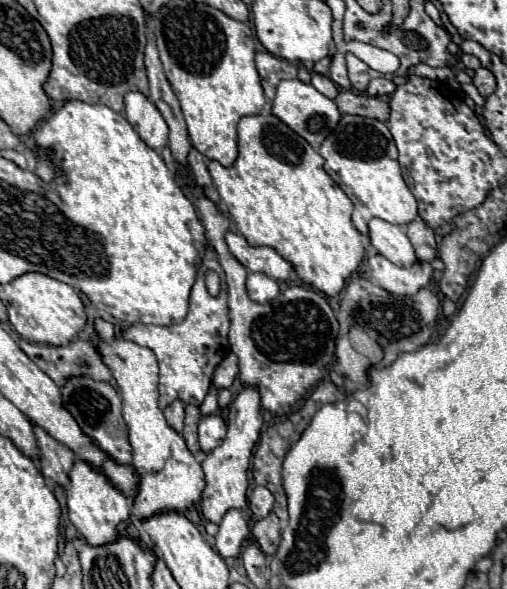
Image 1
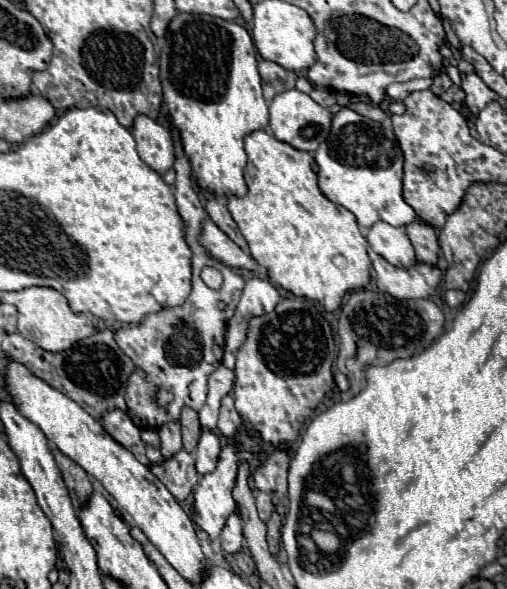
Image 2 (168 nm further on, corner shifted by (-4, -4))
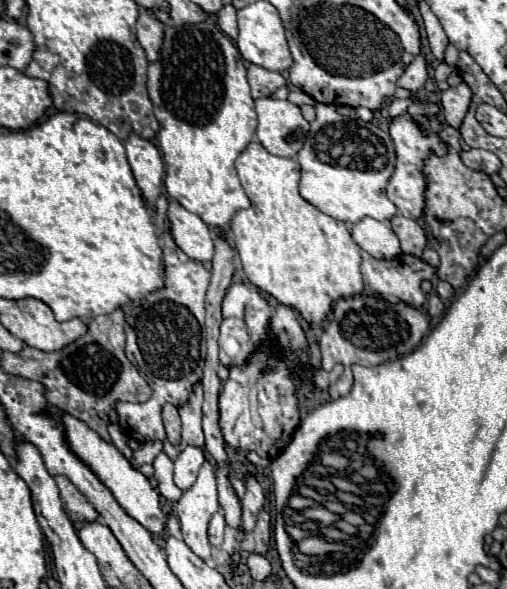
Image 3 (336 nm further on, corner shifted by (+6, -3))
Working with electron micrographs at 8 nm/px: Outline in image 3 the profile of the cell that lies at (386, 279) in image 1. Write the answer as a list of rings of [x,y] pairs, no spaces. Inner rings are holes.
[[[361,253],[363,263],[361,263],[361,273],[363,273],[363,281],[381,297],[397,297],[401,301],[405,301],[407,305],[421,309],[425,303],[425,293],[421,291],[421,281],[423,279],[431,279],[435,275],[435,269],[431,265],[427,265],[425,261],[421,261],[419,257],[401,253],[395,259],[375,259],[369,253]]]

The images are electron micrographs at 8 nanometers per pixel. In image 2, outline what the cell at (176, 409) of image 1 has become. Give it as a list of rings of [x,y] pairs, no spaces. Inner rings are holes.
[[[167,422],[159,428],[159,438],[161,438],[161,454],[165,458],[177,454],[181,446],[181,424],[179,422]]]

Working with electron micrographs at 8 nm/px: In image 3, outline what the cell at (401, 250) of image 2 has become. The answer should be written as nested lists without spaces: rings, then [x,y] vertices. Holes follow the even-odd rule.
[[[365,217],[359,223],[355,223],[351,227],[351,237],[363,251],[377,259],[397,257],[401,253],[399,239],[393,233],[393,229],[387,223],[371,217]]]

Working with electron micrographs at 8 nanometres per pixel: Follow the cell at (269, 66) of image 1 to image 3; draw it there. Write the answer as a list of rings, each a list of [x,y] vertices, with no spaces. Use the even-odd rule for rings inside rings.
[[[247,63],[247,79],[251,85],[251,95],[255,99],[269,97],[275,89],[285,85],[285,77],[281,73],[273,73],[273,71],[267,71],[267,69],[263,69],[259,65],[251,65],[251,63]]]

